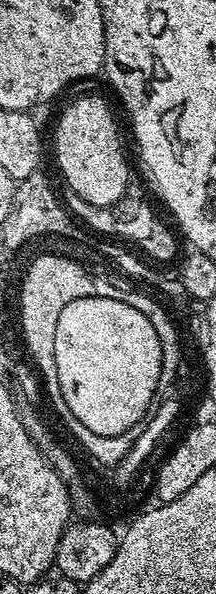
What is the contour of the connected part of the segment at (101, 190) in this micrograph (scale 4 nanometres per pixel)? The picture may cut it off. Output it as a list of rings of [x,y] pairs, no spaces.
[[[97,95],[77,99],[57,119],[57,167],[65,183],[85,203],[112,208],[126,198],[129,159],[113,111]]]

